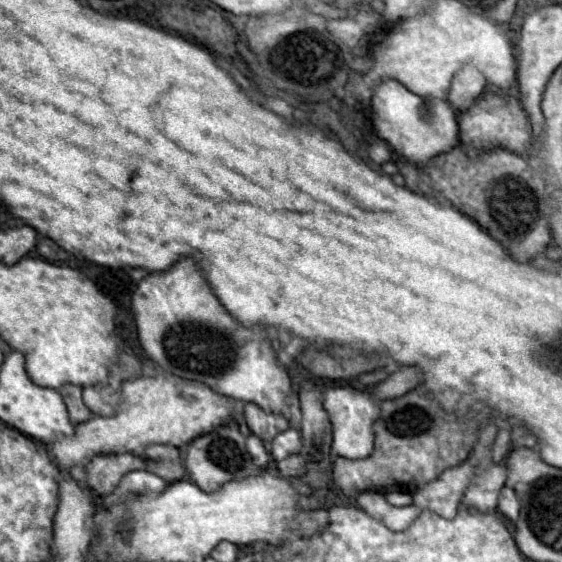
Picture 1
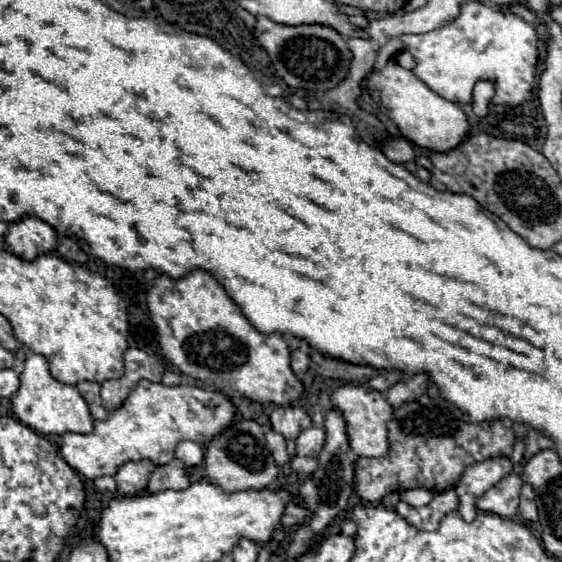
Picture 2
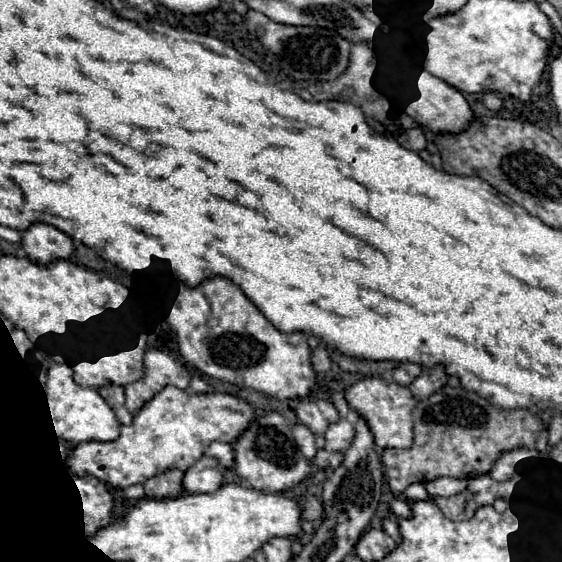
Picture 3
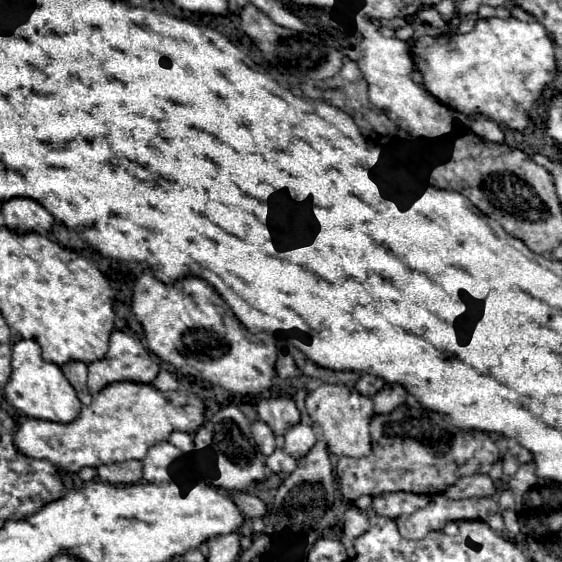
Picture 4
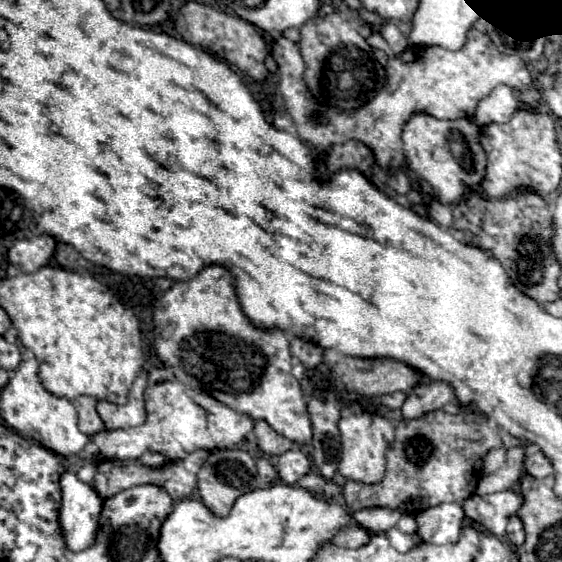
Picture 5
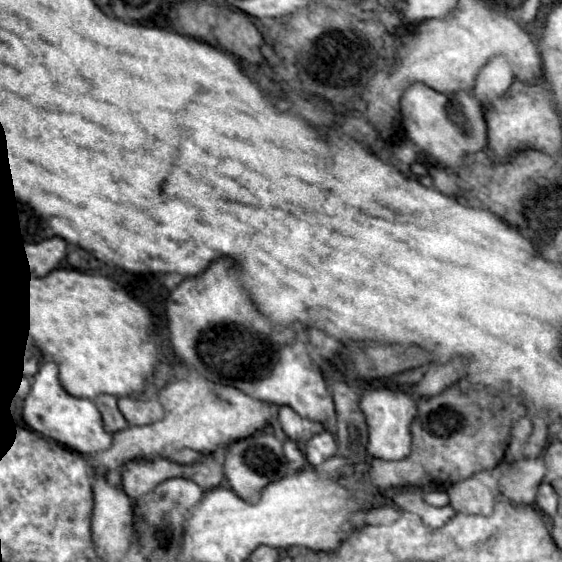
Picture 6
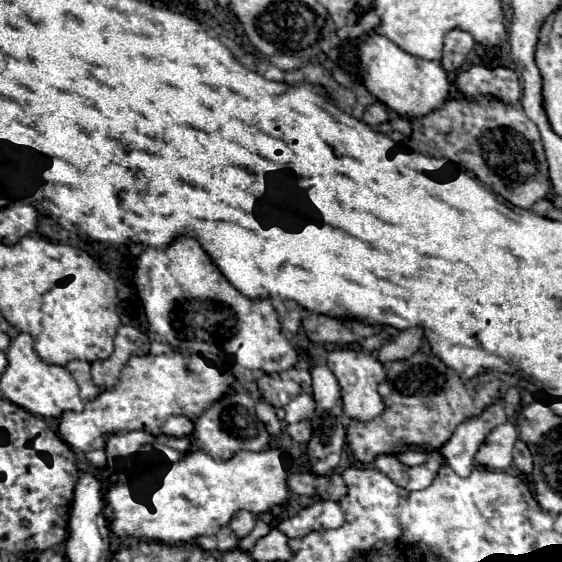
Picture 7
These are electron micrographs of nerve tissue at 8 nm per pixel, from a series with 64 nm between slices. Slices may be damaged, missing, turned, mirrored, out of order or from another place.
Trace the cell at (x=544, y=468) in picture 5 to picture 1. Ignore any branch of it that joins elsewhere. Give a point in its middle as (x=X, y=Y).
(x=521, y=437)

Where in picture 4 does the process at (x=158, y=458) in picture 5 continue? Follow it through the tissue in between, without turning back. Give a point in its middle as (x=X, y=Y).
(x=182, y=440)

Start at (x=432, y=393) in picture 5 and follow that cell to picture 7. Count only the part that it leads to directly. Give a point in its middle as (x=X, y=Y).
(x=408, y=342)

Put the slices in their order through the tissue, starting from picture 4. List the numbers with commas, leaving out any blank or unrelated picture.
4, 3, 2, 7, 1, 6, 5

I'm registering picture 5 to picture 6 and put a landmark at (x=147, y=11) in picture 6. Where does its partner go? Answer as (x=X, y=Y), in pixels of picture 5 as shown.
(x=156, y=16)

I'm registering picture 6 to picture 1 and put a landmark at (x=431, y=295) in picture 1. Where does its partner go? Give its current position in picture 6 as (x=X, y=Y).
(x=463, y=294)

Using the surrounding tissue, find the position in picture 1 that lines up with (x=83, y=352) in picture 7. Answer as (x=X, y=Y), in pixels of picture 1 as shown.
(x=75, y=374)

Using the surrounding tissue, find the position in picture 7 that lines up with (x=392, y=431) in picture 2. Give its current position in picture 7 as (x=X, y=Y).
(x=382, y=394)

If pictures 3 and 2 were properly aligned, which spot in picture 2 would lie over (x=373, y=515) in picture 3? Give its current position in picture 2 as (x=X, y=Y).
(x=341, y=523)

